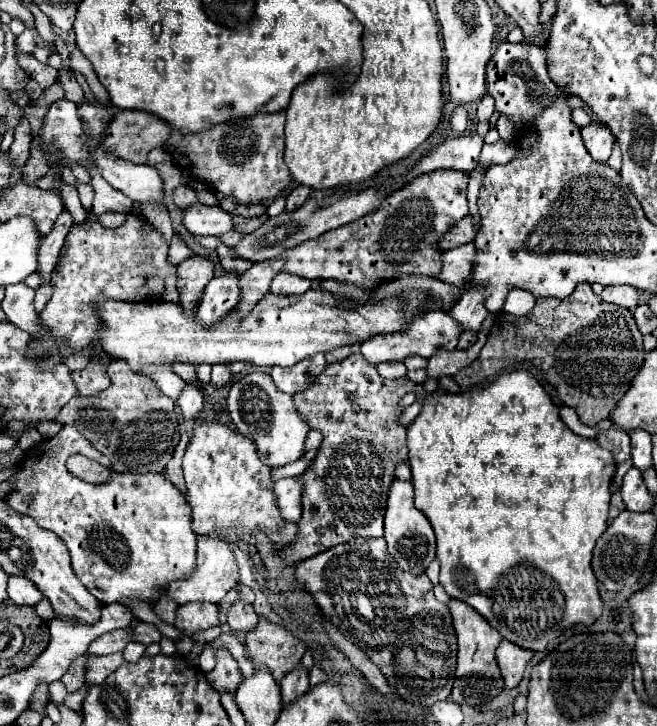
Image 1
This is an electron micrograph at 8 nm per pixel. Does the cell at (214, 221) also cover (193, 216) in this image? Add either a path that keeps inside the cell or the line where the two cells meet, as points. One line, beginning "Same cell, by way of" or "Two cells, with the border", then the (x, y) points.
Same cell, by way of (204, 215)

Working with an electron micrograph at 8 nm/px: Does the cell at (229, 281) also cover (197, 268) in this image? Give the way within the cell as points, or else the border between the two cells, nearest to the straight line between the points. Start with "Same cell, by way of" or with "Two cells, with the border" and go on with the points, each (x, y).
Two cells, with the border (195, 313), (195, 310), (200, 300), (202, 299), (202, 294), (205, 290), (205, 287), (208, 285), (208, 282), (214, 277)

